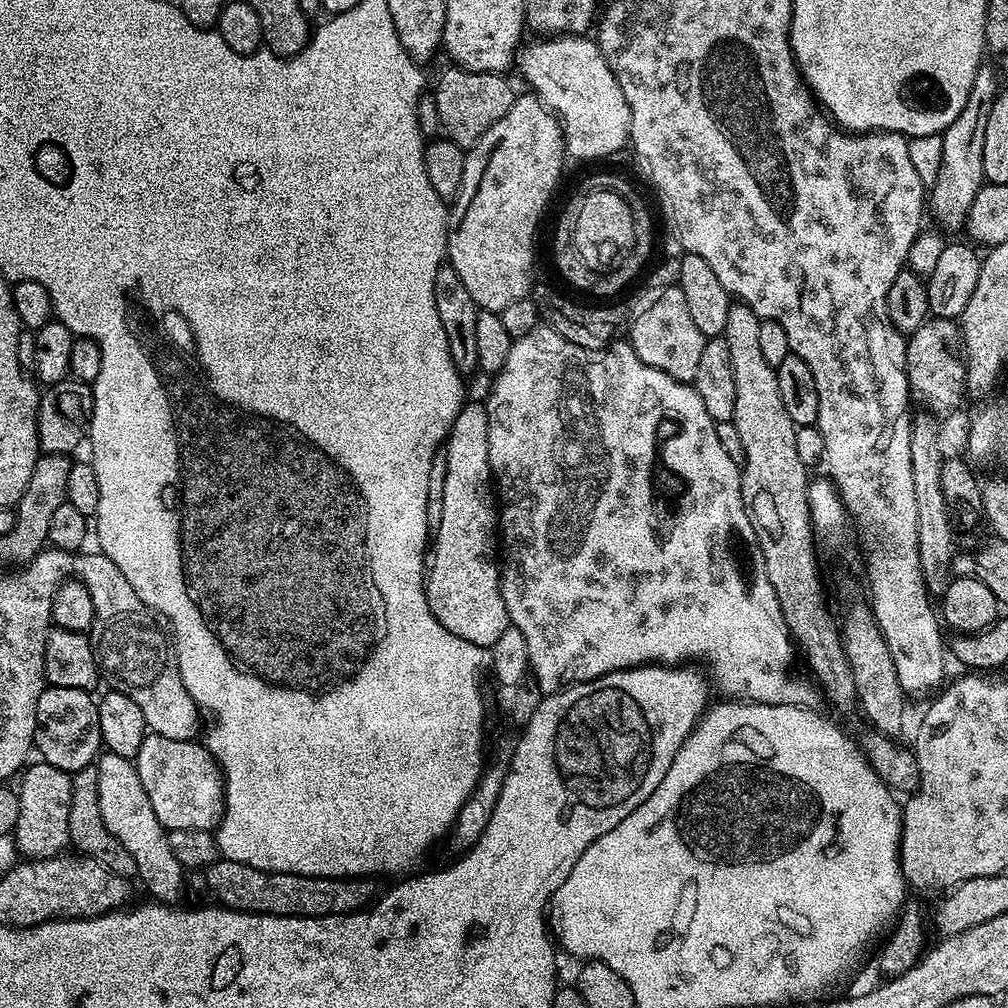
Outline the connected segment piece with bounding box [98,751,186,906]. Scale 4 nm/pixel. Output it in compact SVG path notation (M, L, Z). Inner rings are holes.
M105 751L98 760L98 810L102 810L102 822L106 822L106 830L130 850L134 858L136 876L148 887L153 901L161 904L179 905L184 896L184 876L186 870L174 858L174 850L170 850L168 832L158 822L158 814L154 814L154 806L150 806L150 798L146 798L146 790L142 786L142 778L138 778L135 763L118 754Z

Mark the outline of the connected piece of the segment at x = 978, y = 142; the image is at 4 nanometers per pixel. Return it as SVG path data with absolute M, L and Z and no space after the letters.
M982 66L978 70L974 86L970 86L970 98L966 98L966 106L962 106L962 114L958 114L958 118L954 118L954 122L950 122L942 134L942 166L938 170L938 178L930 186L930 216L940 220L939 227L944 230L963 229L967 225L970 202L974 202L974 194L978 194L978 190L986 183L982 170L986 118L1002 88L996 81L997 69L992 68Z

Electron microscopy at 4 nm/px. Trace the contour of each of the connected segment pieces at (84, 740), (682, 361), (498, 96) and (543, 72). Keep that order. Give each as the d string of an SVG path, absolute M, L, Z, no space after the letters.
M45 687L38 698L36 729L32 739L39 759L69 774L82 770L101 755L102 741L98 726L99 703L83 688Z
M665 287L657 294L653 304L646 305L637 316L635 313L630 320L627 339L638 354L638 358L642 358L642 362L646 362L646 366L650 366L654 370L662 370L666 374L670 374L670 378L680 380L683 384L692 384L695 381L698 374L698 362L702 355L702 346L706 338L702 334L702 330L698 330L698 326L694 326L690 309L686 306L686 294L682 294L680 287Z
M448 66L448 69L436 80L436 105L441 129L446 133L447 139L453 140L459 148L465 150L472 148L510 110L515 102L517 93L512 92L510 85L504 81L505 77L498 72L471 72L465 68Z
M587 35L549 36L532 38L518 52L518 69L524 75L531 91L540 99L549 112L553 112L564 131L564 151L576 160L600 160L603 156L612 156L620 152L629 143L632 134L630 106L626 106L626 94L618 86L618 78L610 70L608 60L602 54L600 45Z

